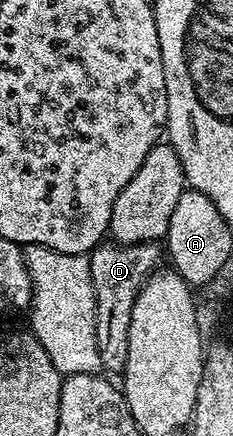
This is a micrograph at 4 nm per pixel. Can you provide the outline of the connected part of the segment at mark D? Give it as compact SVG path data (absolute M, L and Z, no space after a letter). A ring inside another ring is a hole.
M101 242L88 256L90 278L94 282L96 299L94 334L98 334L98 358L100 367L105 373L123 373L130 350L130 314L134 310L138 294L144 289L144 283L161 267L160 256L162 260L162 248L156 242L151 244Z

